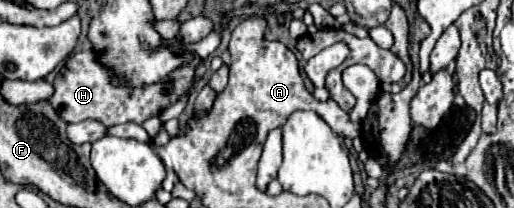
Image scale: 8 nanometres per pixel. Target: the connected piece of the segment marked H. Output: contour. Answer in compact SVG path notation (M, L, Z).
M86 47L84 51L78 51L68 57L68 61L64 63L64 67L60 69L60 73L54 79L56 91L48 101L52 103L52 107L56 107L56 111L60 111L60 117L68 123L78 123L84 119L96 119L96 121L104 123L106 127L112 127L118 123L128 123L128 121L142 123L148 117L158 115L160 109L166 109L182 93L186 93L190 89L196 65L198 63L190 63L188 67L182 67L180 71L176 71L176 75L172 75L174 93L164 95L162 85L152 85L152 87L144 87L144 89L128 89L126 85L112 85L108 71L104 71L104 67L100 67L100 63L96 63L96 53Z

